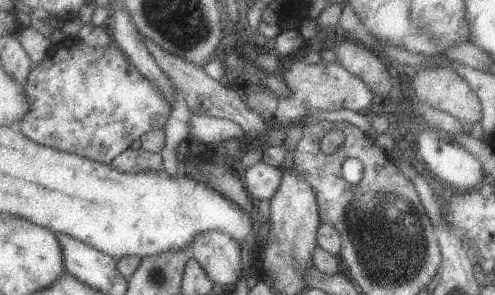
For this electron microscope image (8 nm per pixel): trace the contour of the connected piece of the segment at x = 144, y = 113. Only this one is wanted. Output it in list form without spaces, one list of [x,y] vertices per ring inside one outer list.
[[[76,37],[56,40],[54,49],[46,58],[31,68],[26,86],[32,108],[26,118],[18,124],[24,134],[47,147],[107,165],[130,149],[130,146],[141,142],[144,134],[153,130],[165,130],[173,111],[173,104],[169,103],[163,97],[163,92],[129,61],[129,57],[119,48],[116,41],[105,47],[93,47]]]

